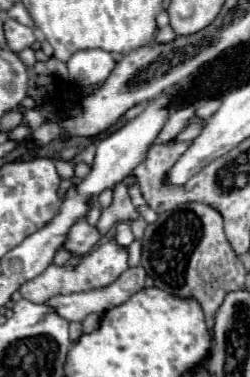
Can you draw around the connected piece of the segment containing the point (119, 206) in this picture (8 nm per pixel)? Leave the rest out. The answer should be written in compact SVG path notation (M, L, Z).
M119 183L113 191L113 203L101 211L101 217L97 221L97 231L101 233L101 237L105 237L117 223L135 219L137 215L139 215L139 211L137 211L137 207L133 207L127 187L123 183Z

